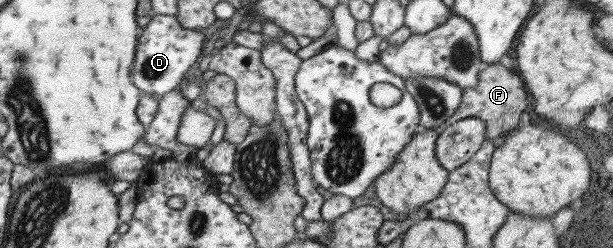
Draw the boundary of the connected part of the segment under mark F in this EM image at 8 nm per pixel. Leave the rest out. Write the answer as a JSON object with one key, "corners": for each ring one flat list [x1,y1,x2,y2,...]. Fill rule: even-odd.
{"corners":[[498,62,489,63,479,72,475,87,465,87,462,90,458,108,444,124,448,126,463,118,478,118,485,126,485,140,492,142,492,138,503,137,509,129,516,127,519,116,525,111,527,104,527,92,521,76,513,73,511,69,504,68]]}

